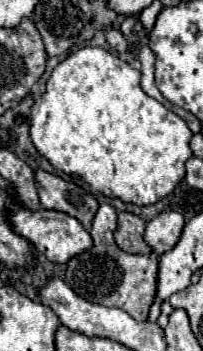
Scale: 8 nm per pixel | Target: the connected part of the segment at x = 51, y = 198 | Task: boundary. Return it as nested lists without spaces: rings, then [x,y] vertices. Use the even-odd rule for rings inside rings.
[[[41,169],[35,173],[35,181],[43,209],[67,213],[79,219],[87,231],[91,229],[91,221],[99,209],[99,203],[91,193],[83,191],[83,187],[75,183],[63,181],[61,177]]]

